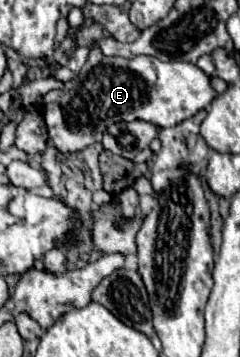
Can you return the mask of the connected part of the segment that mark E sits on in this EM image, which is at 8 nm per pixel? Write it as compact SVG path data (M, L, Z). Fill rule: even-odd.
M94 44L88 62L76 78L64 82L62 90L52 90L42 98L48 136L60 152L76 152L102 140L106 128L114 122L146 120L160 128L176 126L192 118L216 98L210 76L190 62L162 62L152 56L108 58Z

